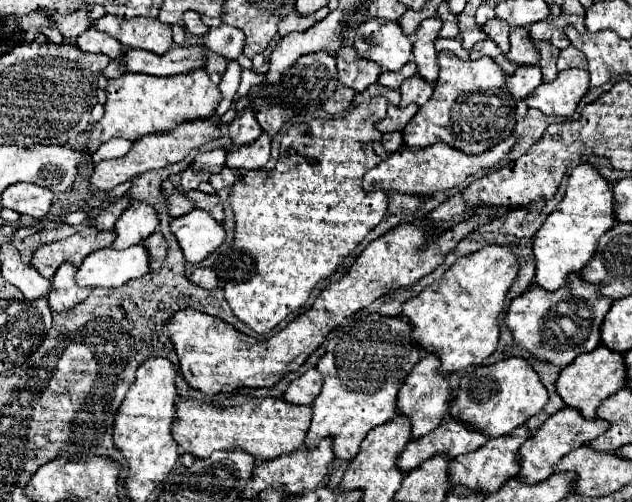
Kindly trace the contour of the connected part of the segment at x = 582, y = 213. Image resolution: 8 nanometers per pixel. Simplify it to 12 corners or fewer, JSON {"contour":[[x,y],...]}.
{"contour":[[577,165],[533,235],[533,285],[557,291],[615,225],[611,185]]}

